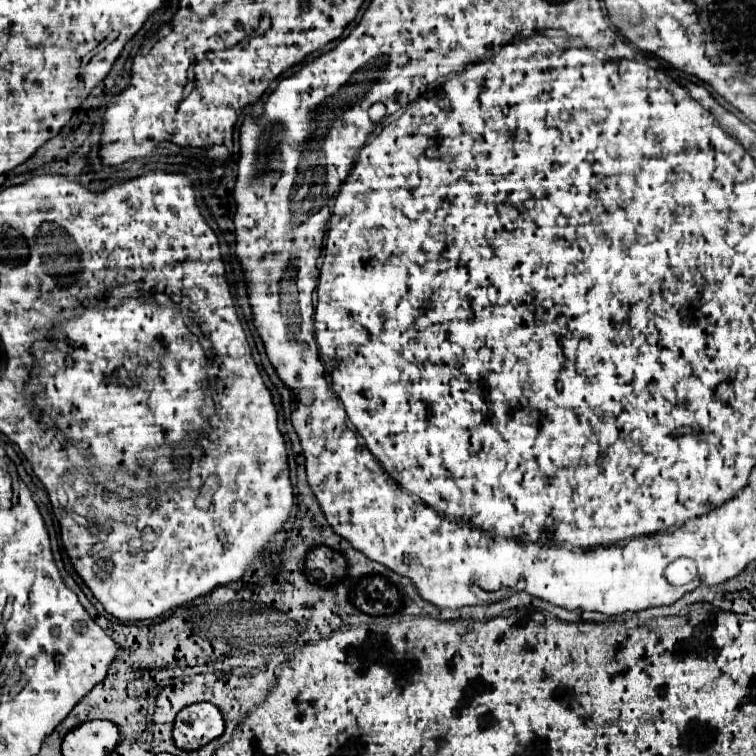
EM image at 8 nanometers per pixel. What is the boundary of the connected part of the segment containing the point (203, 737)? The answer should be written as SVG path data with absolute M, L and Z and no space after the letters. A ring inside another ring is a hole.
M190 704L180 710L174 722L174 742L184 750L194 750L224 732L224 718L214 704Z

